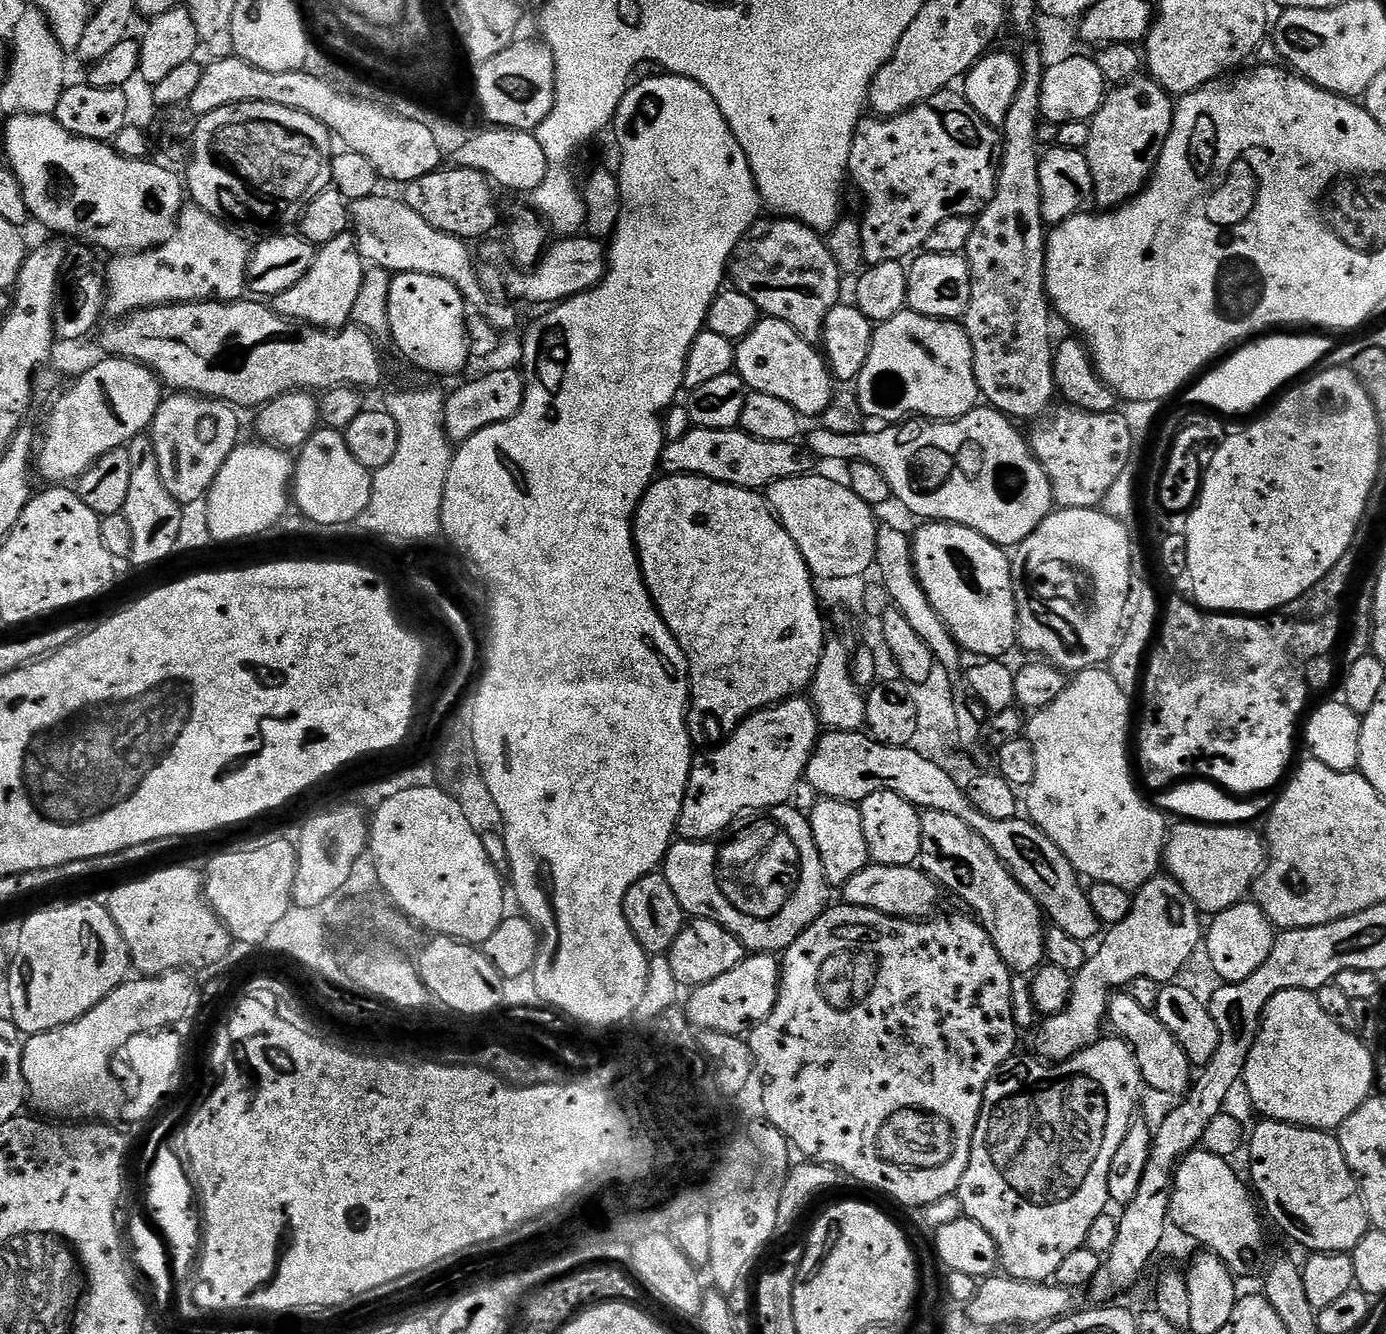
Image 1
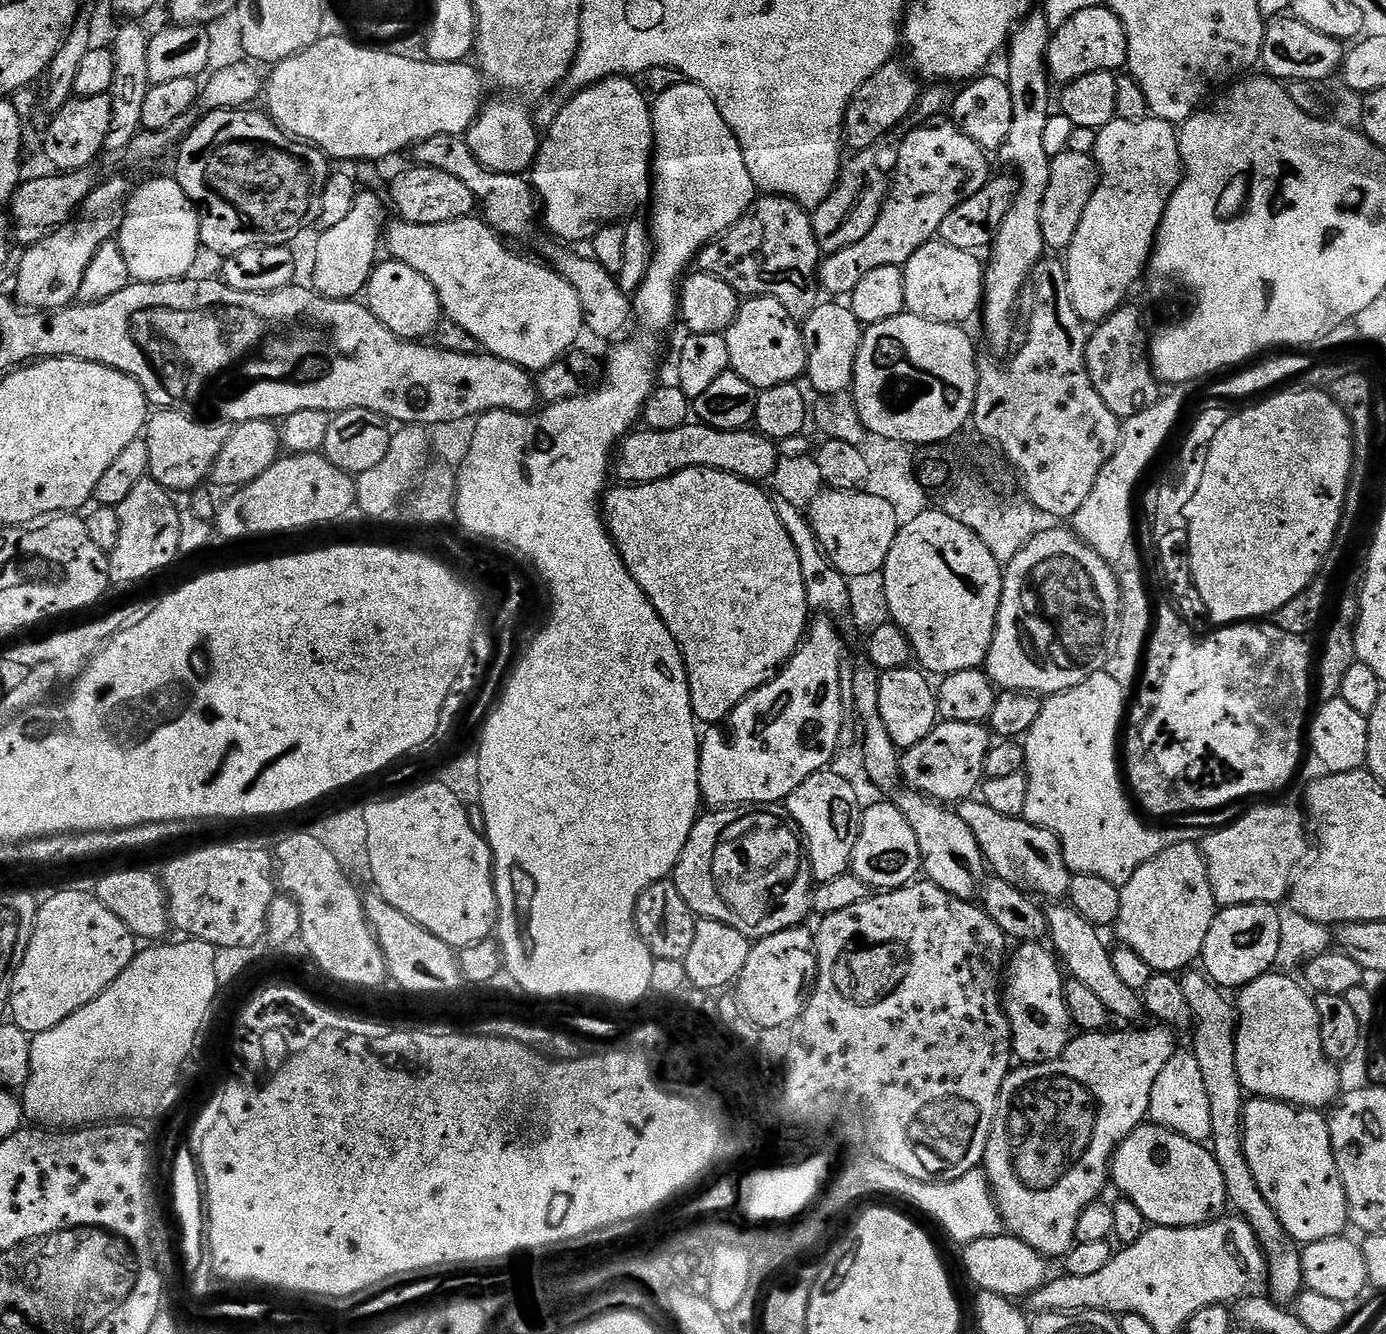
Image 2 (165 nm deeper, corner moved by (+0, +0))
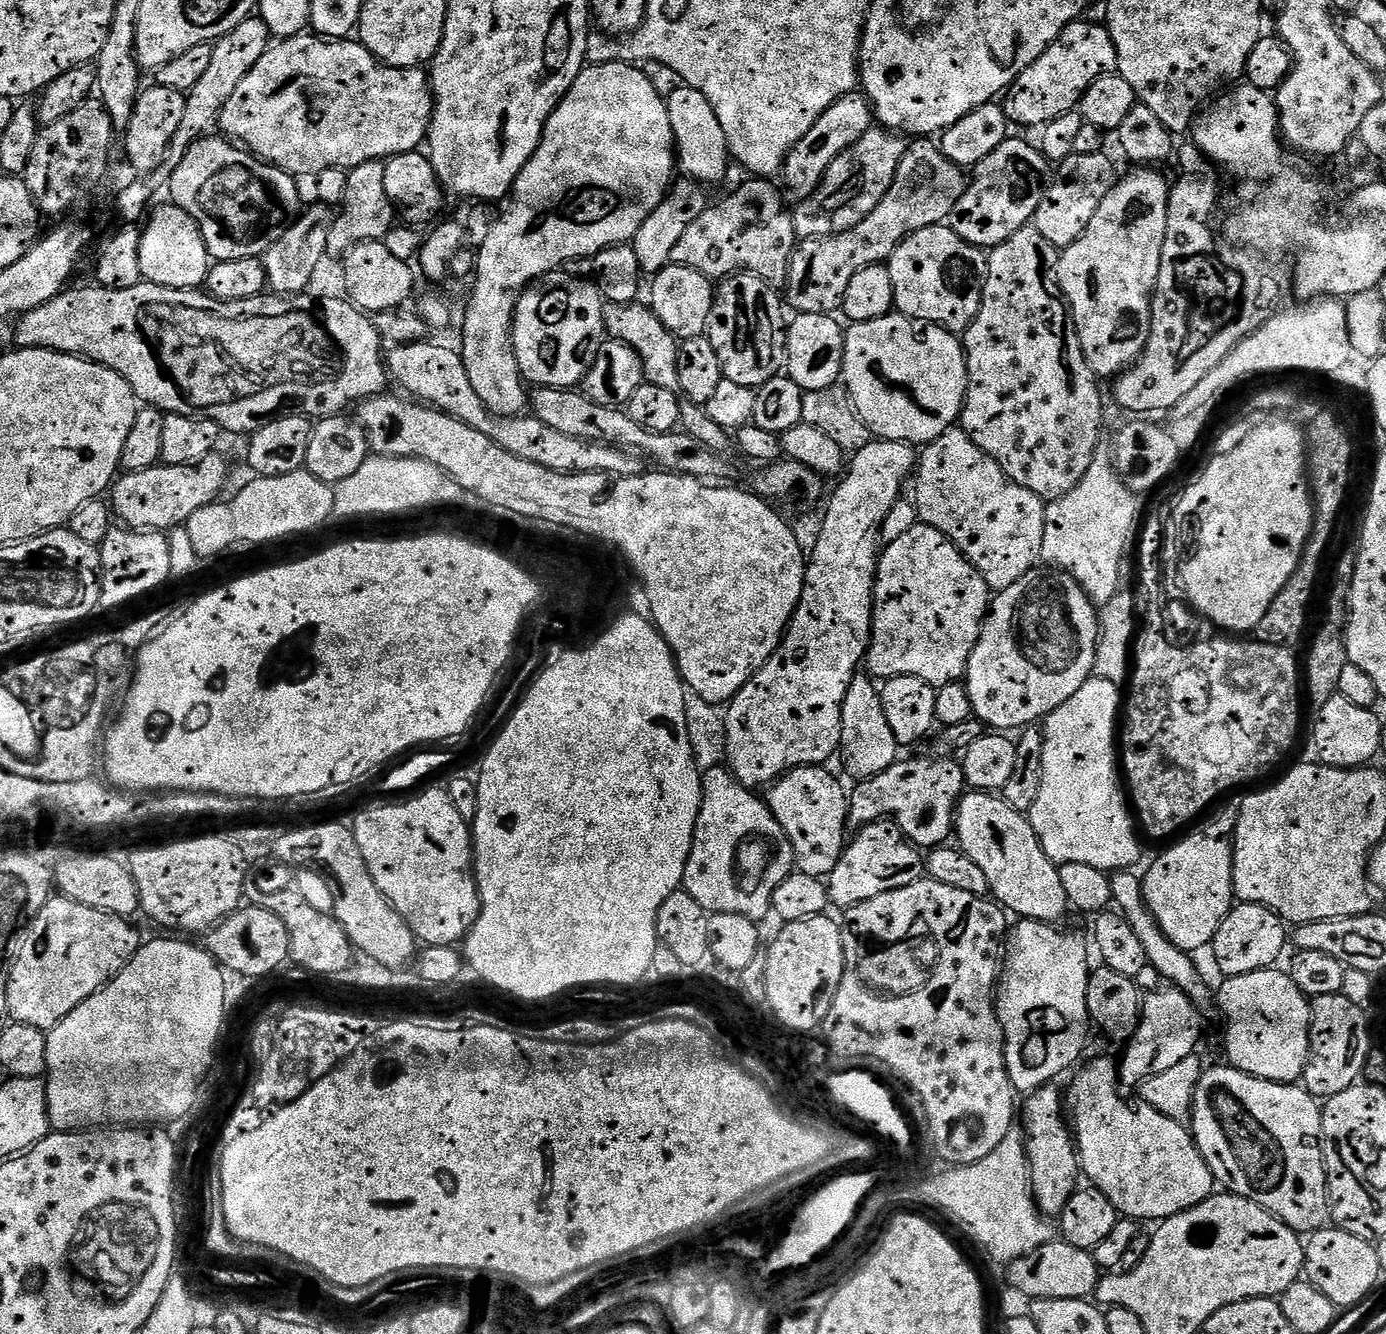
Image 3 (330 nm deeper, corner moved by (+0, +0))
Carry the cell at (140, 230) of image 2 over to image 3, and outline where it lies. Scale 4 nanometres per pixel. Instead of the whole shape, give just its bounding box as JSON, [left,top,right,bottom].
[140,202,210,289]

